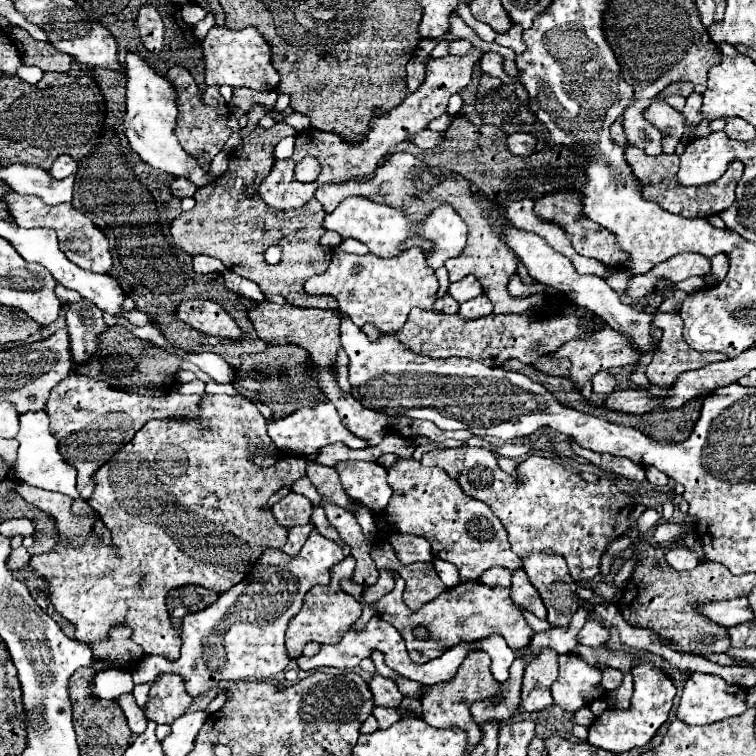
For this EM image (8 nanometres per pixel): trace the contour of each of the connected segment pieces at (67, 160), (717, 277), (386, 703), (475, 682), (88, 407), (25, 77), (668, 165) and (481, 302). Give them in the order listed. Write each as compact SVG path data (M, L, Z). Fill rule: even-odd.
M62 155L62 157L58 157L56 161L54 161L54 165L52 165L52 169L48 171L54 179L64 179L64 177L68 177L68 175L72 175L72 173L76 173L76 161L72 159L72 157L68 157L68 155Z
M718 253L710 261L712 261L712 269L710 269L708 277L714 281L714 285L718 285L726 277L726 273L728 273L728 257Z
M374 675L368 681L368 687L372 691L374 703L382 707L398 707L402 701L402 693L398 691L398 685L394 679L386 679L382 675Z
M472 651L464 659L458 675L452 681L424 687L424 695L420 701L422 703L422 719L430 725L436 725L436 727L450 727L450 725L462 727L468 733L468 753L470 753L482 738L480 727L473 726L470 705L480 699L494 699L498 689L500 689L500 683L494 681L494 677L490 673L490 657L484 651Z
M70 373L68 379L58 383L46 403L46 413L52 423L52 433L58 439L60 453L78 471L78 493L88 499L94 491L92 475L106 463L116 451L120 451L136 431L150 419L198 419L200 401L204 395L168 393L162 397L146 397L136 393L124 393L108 387L104 381L96 381L86 375Z
M22 65L20 67L20 71L18 71L18 77L22 79L22 81L28 81L30 85L36 85L40 79L42 79L42 69L38 69L38 67L26 67L26 65Z
M628 145L626 159L628 159L630 167L634 169L634 175L644 185L644 195L658 201L670 213L678 213L684 217L708 217L708 215L720 213L726 207L730 207L736 201L734 189L742 177L742 167L744 167L740 161L734 161L718 181L708 183L708 185L700 185L700 187L684 187L684 185L678 185L678 179L676 179L676 171L679 169L680 162L679 155L662 153L658 157L648 157L638 147Z
M480 295L476 299L462 303L460 311L458 311L458 315L462 319L480 319L480 317L486 317L488 313L492 313L492 303L486 295Z

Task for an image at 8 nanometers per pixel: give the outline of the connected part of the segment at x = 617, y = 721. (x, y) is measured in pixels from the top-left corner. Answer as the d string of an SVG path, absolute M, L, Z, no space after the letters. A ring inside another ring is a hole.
M642 661L632 667L632 677L634 677L634 695L632 703L628 709L606 709L602 717L598 717L592 727L590 727L590 737L588 743L606 749L612 753L624 753L634 747L644 747L656 731L666 723L670 709L672 709L672 699L676 695L674 683L652 663Z

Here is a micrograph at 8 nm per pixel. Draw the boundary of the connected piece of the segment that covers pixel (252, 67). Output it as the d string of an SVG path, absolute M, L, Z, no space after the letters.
M212 27L202 41L202 53L206 85L248 87L265 91L276 88L280 81L278 71L270 63L270 45L264 41L258 29L246 27L242 31L230 31L226 27Z

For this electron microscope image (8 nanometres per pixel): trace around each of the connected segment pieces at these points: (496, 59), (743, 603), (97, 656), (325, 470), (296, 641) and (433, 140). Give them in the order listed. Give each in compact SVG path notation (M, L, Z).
M484 53L482 59L480 59L480 67L484 73L490 73L494 77L500 77L504 83L514 83L514 79L510 79L506 73L504 73L504 67L502 67L502 55L496 55L496 53Z
M738 597L738 599L730 599L730 601L716 601L716 603L702 603L698 607L698 611L712 623L722 625L726 629L754 619L754 613L748 609L746 597Z
M116 625L112 627L106 641L90 645L94 653L94 665L92 669L106 671L106 669L122 669L122 671L134 671L138 663L144 657L142 647L138 647L132 641L132 629L128 625Z
M310 461L308 467L306 467L306 477L312 481L316 491L322 497L326 497L328 501L332 501L338 507L344 507L348 511L354 509L352 499L344 493L342 485L340 485L340 479L338 479L338 473L334 471L334 467L324 467L324 465L318 465L316 461Z
M346 557L344 561L340 561L332 569L332 583L328 587L314 587L312 591L306 593L300 613L290 619L288 629L286 629L286 653L288 653L290 659L300 657L303 653L304 645L308 641L336 645L342 639L342 635L350 629L350 625L358 621L358 617L362 615L360 603L352 595L346 595L340 589L340 585L338 585L342 577L350 577L352 573L354 573L354 559Z
M424 129L424 131L416 133L416 135L408 135L406 141L414 143L420 149L434 149L436 145L440 145L444 141L444 133L436 133L436 131Z

